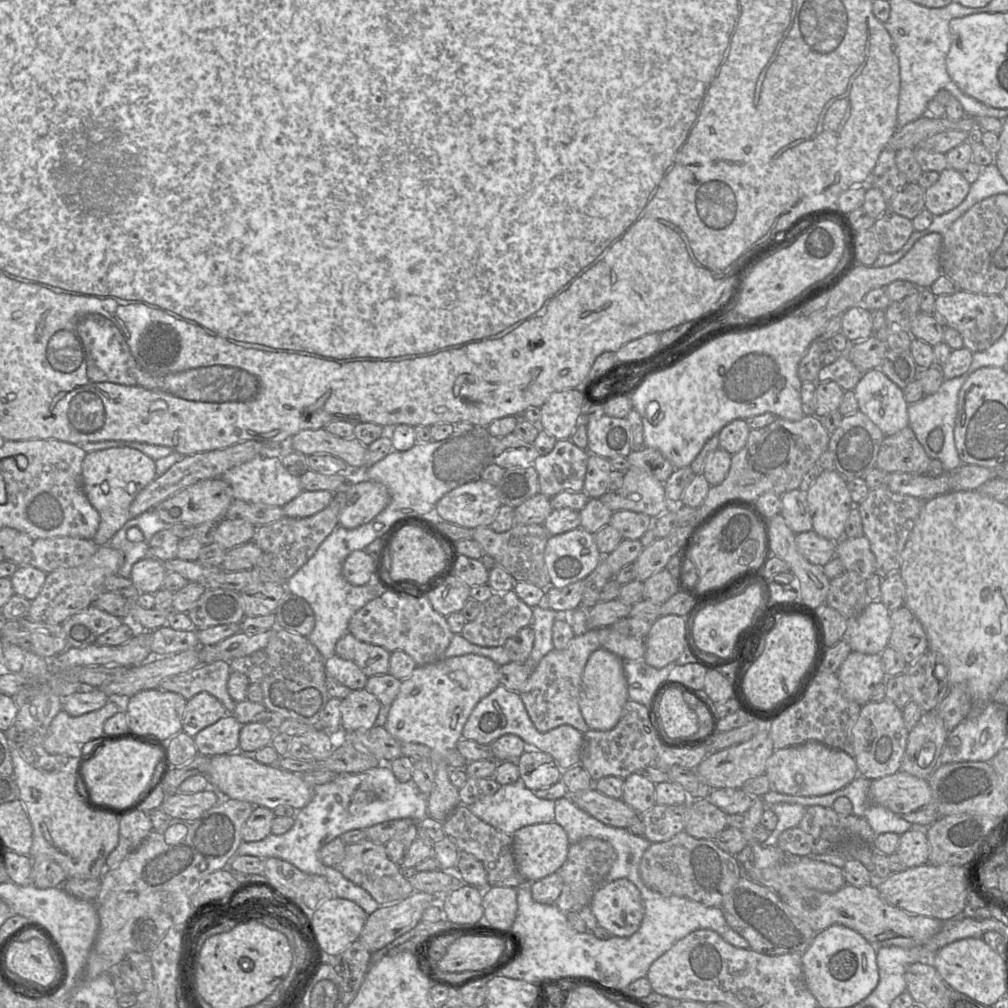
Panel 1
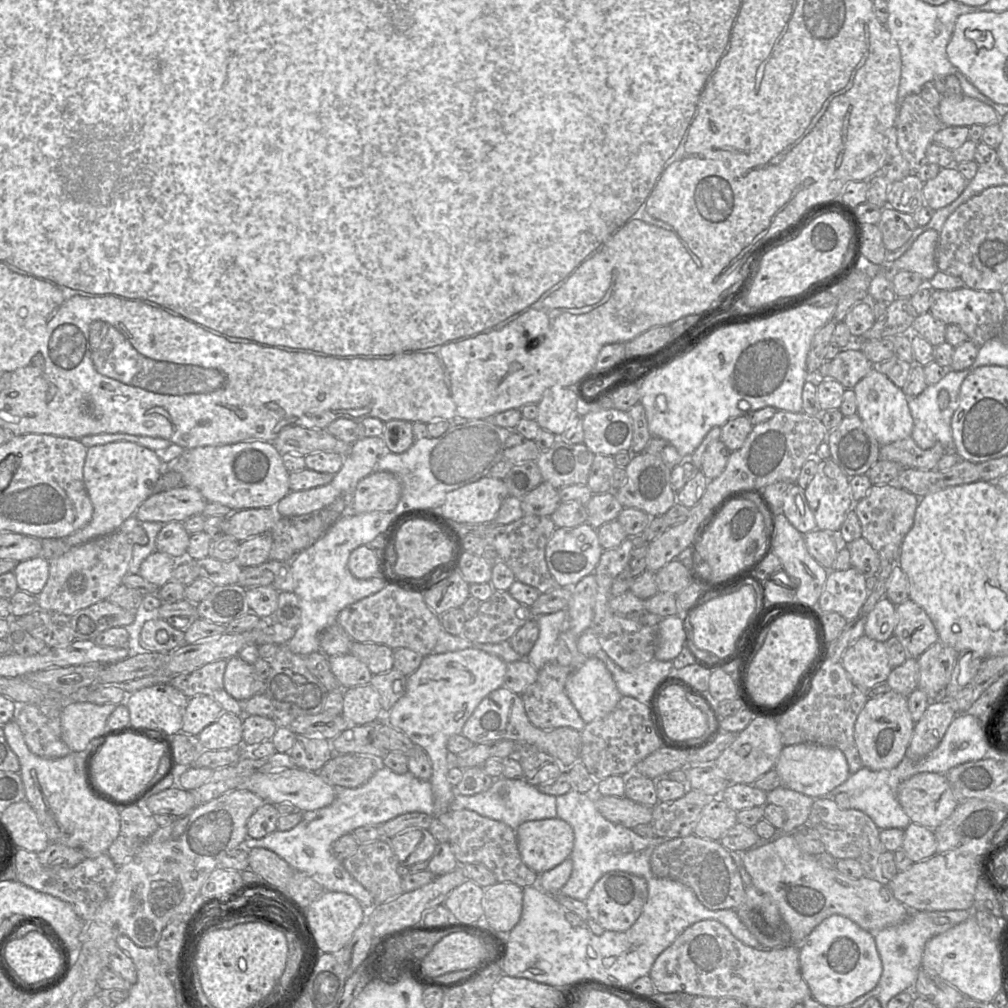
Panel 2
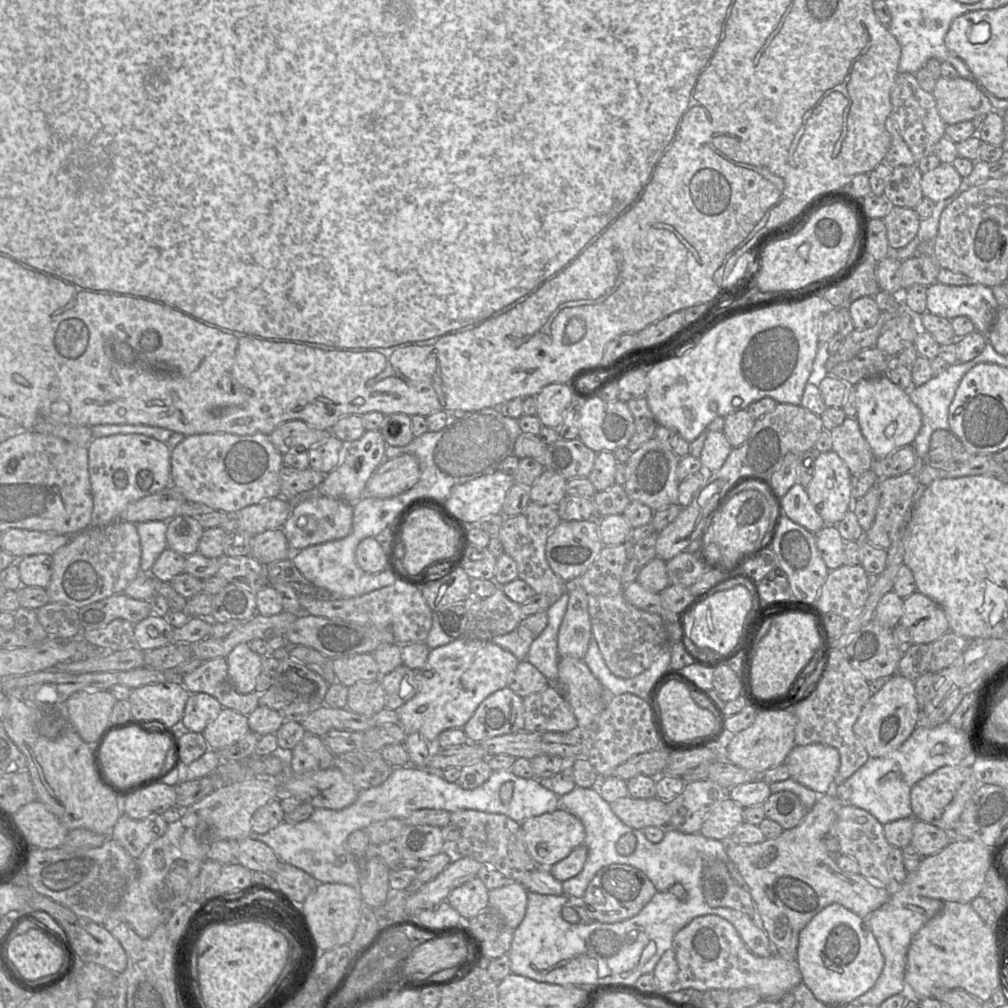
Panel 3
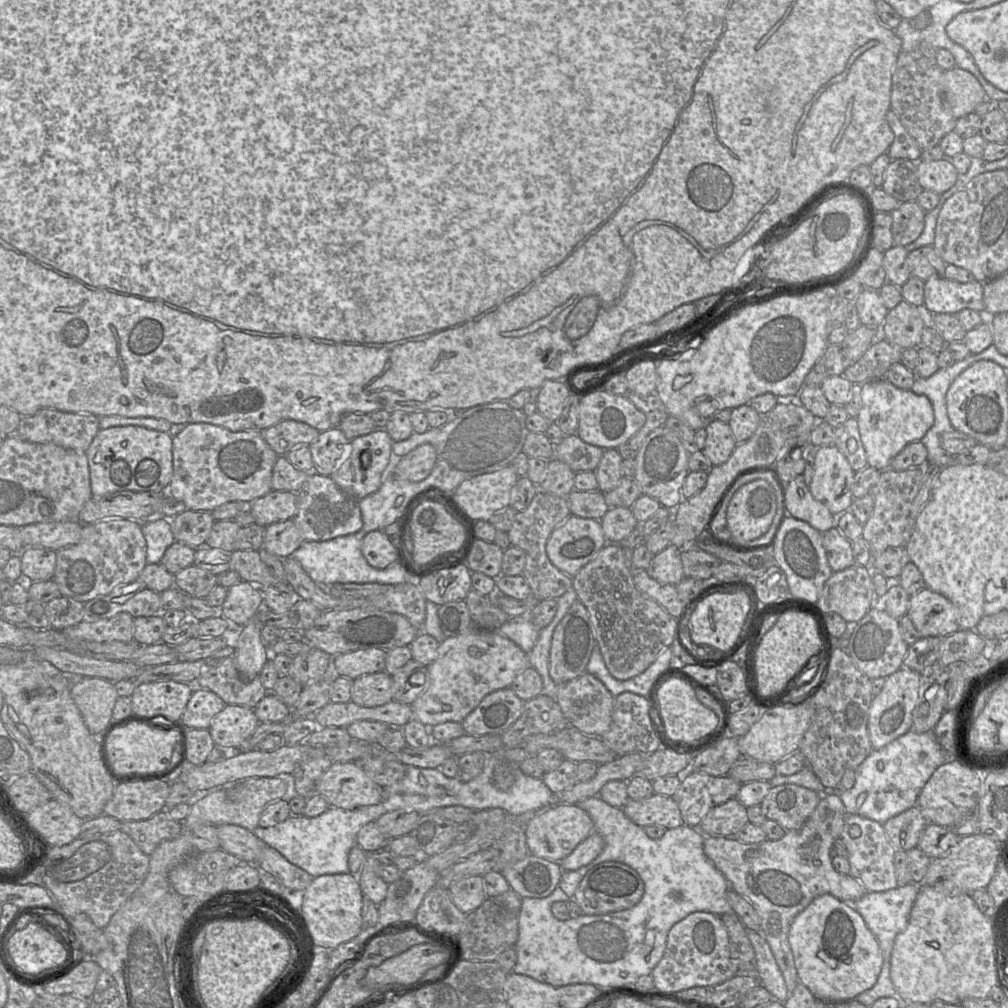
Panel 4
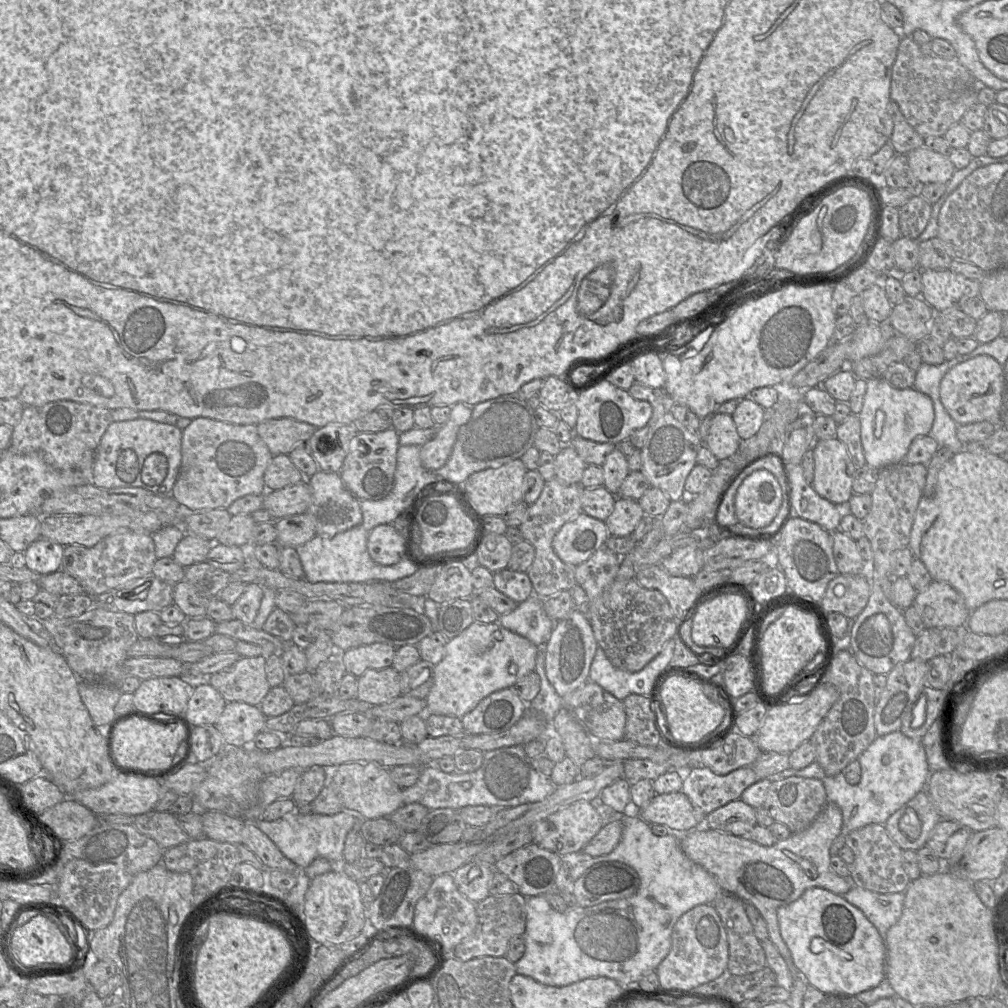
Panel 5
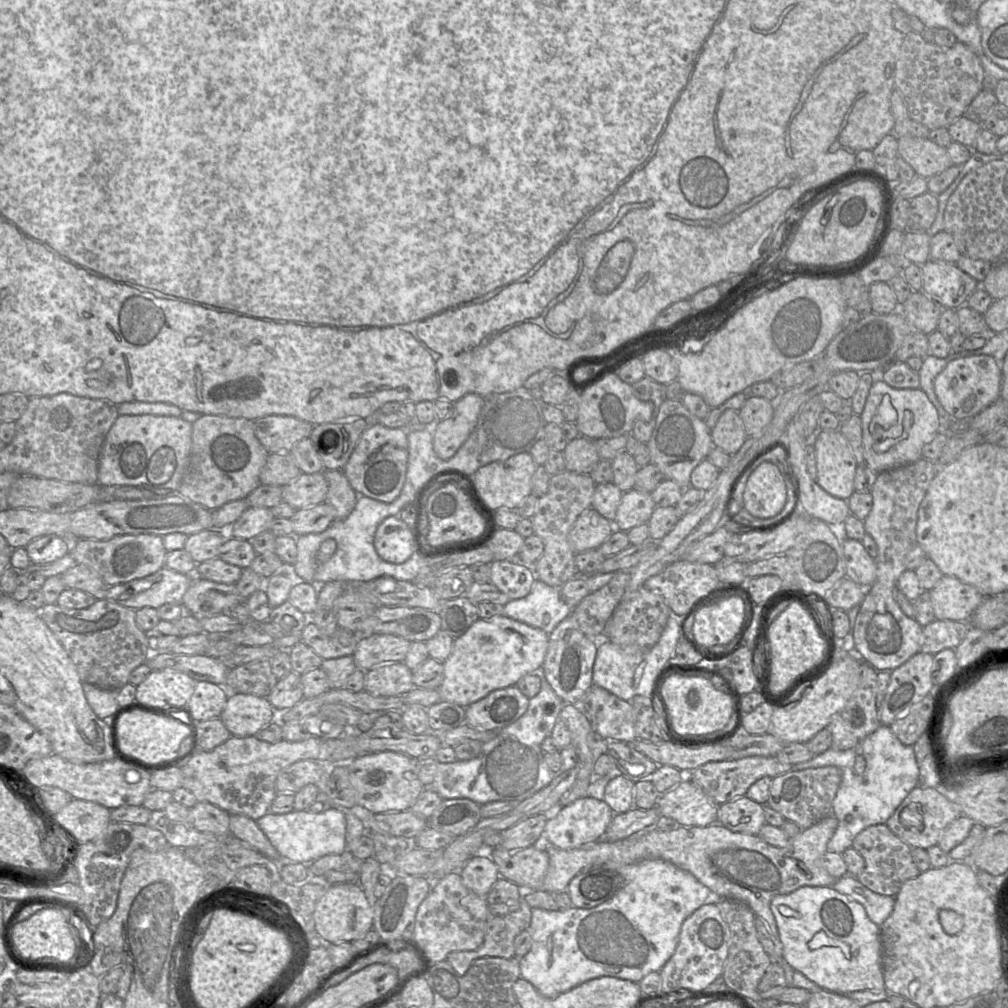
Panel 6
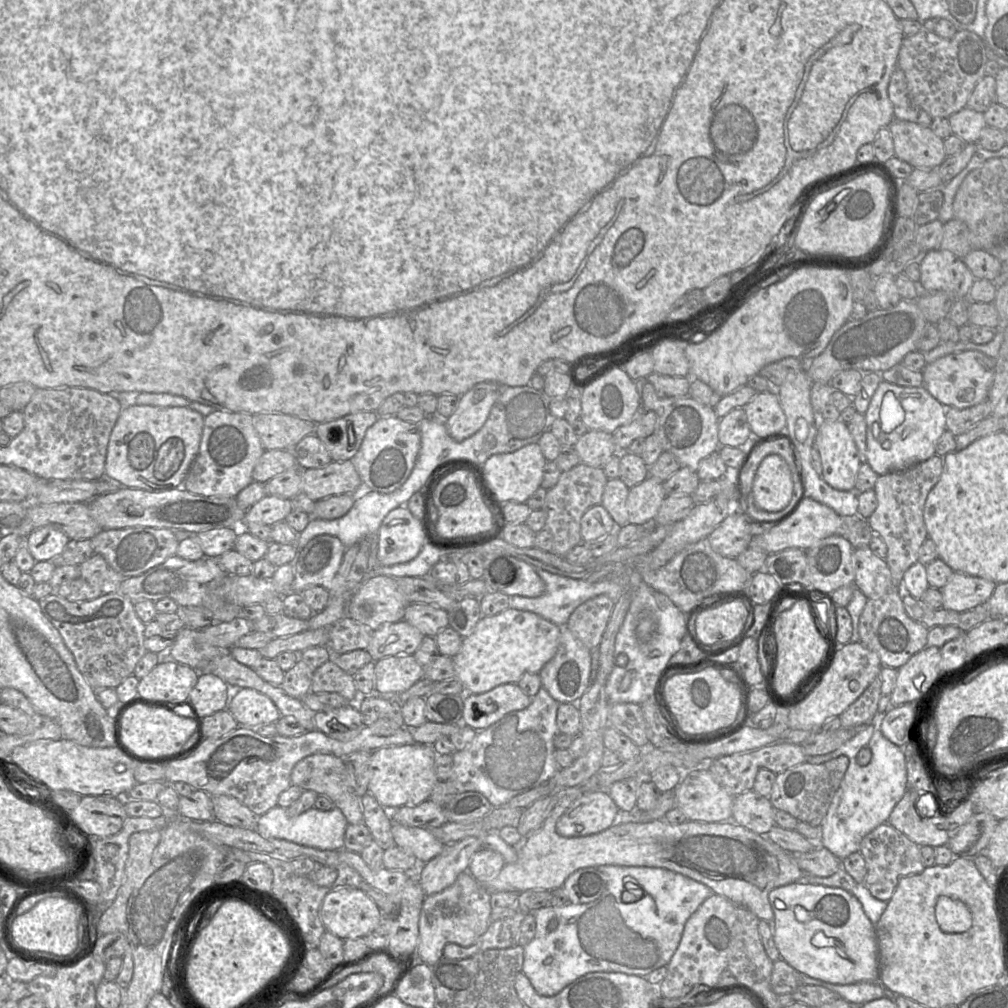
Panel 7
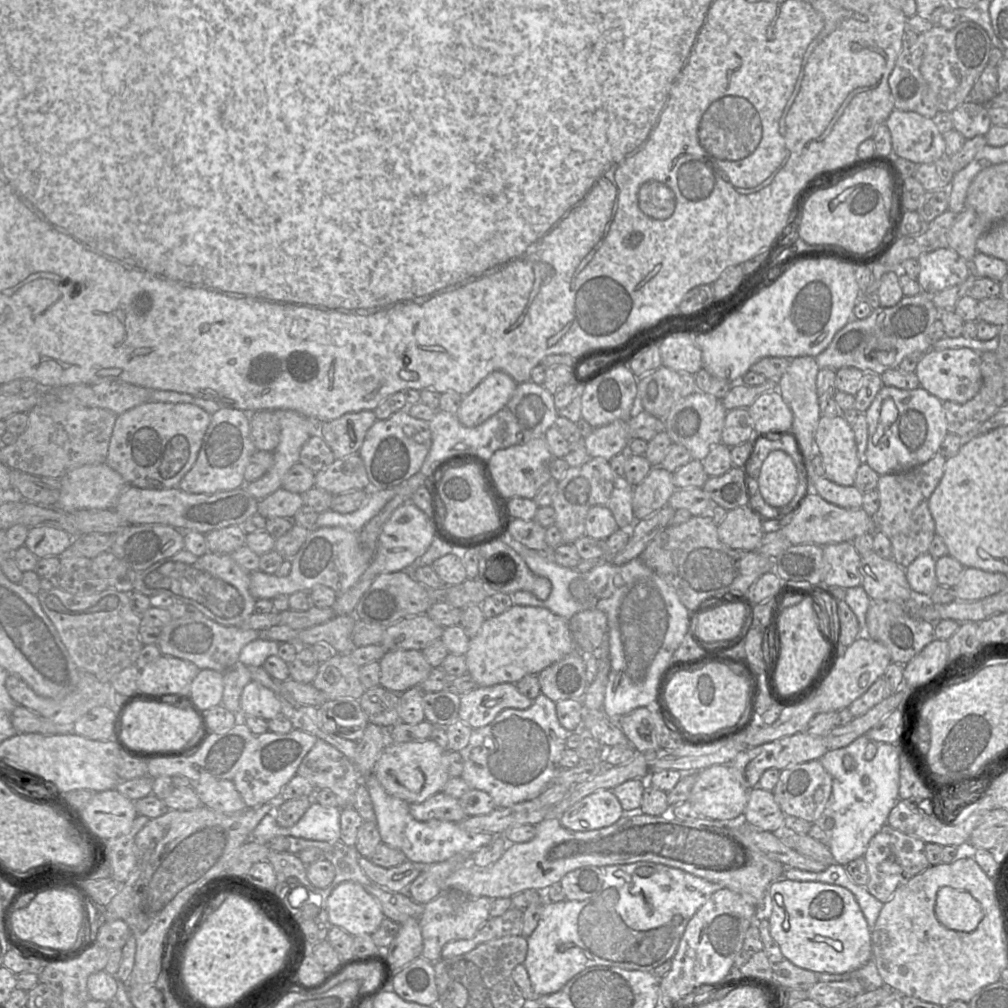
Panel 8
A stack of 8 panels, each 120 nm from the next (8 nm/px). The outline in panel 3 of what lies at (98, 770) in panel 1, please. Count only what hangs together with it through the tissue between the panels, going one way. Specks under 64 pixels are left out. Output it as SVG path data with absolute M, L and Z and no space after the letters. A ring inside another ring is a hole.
M132 726L112 731L105 739L98 755L100 770L106 782L121 793L155 777L173 762L170 738L163 734L147 734Z

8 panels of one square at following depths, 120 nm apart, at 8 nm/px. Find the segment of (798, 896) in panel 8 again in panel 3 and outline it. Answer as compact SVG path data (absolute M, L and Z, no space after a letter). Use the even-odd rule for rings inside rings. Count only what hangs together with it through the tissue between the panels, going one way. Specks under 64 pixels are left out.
M833 903L800 931L796 962L802 982L826 1005L846 1005L870 990L884 967L884 958L867 920Z

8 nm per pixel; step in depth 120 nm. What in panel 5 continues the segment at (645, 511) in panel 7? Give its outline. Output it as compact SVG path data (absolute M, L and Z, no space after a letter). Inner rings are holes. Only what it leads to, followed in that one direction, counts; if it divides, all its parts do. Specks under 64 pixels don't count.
M617 497L612 513L605 520L609 535L631 535L644 516L645 513L637 500Z

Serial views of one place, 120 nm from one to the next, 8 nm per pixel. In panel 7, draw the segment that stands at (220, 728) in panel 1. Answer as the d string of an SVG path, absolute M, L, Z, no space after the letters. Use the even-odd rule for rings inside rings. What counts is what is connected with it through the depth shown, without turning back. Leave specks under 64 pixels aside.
M241 688L227 710L239 726L252 730L255 726L276 723L281 717L277 706L268 696L251 688Z

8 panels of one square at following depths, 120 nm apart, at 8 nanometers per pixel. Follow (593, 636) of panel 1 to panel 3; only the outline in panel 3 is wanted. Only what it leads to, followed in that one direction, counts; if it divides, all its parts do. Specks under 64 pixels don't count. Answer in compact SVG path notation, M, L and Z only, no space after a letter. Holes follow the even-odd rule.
M555 684L523 698L524 731L568 732L578 726L574 711Z

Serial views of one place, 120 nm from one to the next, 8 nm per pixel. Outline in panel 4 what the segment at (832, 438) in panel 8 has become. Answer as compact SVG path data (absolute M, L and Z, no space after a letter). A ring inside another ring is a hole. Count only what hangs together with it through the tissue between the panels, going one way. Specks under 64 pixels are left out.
M834 444L821 446L816 449L809 490L833 515L839 516L850 509L854 500L854 474L847 458Z

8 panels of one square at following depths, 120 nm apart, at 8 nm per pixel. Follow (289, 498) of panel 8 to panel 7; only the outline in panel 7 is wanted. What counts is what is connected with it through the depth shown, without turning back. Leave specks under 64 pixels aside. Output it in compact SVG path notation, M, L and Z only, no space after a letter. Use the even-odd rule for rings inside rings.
M267 495L246 511L243 525L259 523L271 526L276 522L285 521L291 511L290 499Z

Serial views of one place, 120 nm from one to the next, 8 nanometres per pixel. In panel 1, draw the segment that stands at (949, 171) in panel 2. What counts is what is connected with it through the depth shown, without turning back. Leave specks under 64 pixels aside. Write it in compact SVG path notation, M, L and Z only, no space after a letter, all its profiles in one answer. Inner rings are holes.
M947 167L932 186L925 189L924 205L934 216L945 214L966 198L969 183L960 171Z

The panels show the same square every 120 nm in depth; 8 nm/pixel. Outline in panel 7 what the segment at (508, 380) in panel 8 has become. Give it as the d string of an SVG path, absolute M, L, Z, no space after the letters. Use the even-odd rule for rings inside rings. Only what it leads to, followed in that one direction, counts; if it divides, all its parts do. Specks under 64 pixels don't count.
M480 382L475 384L466 393L461 395L459 397L458 407L456 408L454 413L450 415L447 419L443 419L450 437L453 438L455 441L462 441L475 434L478 430L480 430L480 428L484 425L493 404L495 403L495 401L498 398L498 395L500 394L501 387L510 387L510 386L500 386L495 382Z

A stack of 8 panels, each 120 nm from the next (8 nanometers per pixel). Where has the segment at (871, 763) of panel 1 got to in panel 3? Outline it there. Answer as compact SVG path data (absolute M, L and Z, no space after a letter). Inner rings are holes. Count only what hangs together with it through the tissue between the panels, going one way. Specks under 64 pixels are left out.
M894 674L864 705L853 731L863 743L868 755L879 758L899 748L919 726L919 705L915 697L914 682Z

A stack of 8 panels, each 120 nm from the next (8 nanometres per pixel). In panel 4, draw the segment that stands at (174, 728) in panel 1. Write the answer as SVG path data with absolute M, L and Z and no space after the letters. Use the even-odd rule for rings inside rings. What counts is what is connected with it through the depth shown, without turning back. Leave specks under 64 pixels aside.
M176 681L137 683L131 695L132 714L164 716L170 722L181 722L193 684Z

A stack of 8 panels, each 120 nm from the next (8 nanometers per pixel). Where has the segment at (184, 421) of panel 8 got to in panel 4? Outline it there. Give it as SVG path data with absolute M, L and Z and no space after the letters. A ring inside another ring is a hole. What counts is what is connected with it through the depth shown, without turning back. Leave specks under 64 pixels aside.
M137 425L99 430L86 451L92 498L122 491L167 493L173 476L173 437L168 432Z

